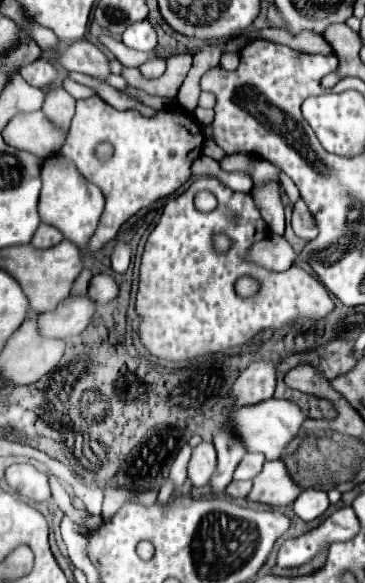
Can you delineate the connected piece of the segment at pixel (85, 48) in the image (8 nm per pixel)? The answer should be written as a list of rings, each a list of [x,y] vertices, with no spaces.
[[[77,40],[77,42],[61,48],[57,54],[59,54],[59,62],[67,70],[75,70],[75,72],[93,76],[101,82],[107,82],[107,78],[111,76],[109,58],[103,54],[103,50],[97,44],[93,44],[89,40]]]

